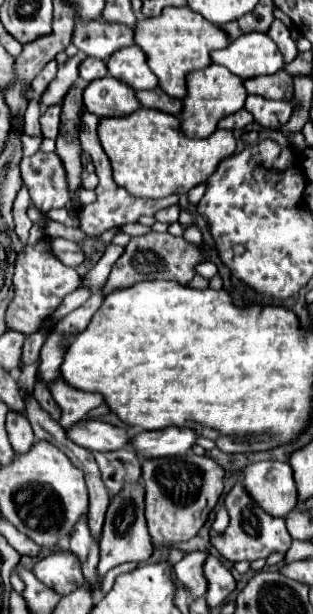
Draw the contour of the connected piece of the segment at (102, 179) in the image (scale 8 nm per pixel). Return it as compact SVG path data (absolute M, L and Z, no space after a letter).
M85 112L83 114L83 126L81 126L81 146L83 146L83 152L87 152L95 164L95 172L99 176L99 186L97 186L97 202L93 204L87 204L79 210L79 228L89 234L89 236L99 236L103 234L105 230L111 230L115 226L121 226L121 224L127 224L127 222L135 222L135 218L139 216L153 216L157 210L163 210L167 206L173 206L179 202L179 196L167 196L167 198L159 198L159 200L153 200L153 198L135 198L133 194L129 194L125 188L117 186L113 176L111 176L111 164L109 164L109 158L105 154L105 150L101 148L101 142L97 138L97 124L99 124L99 116L91 114L91 112Z

